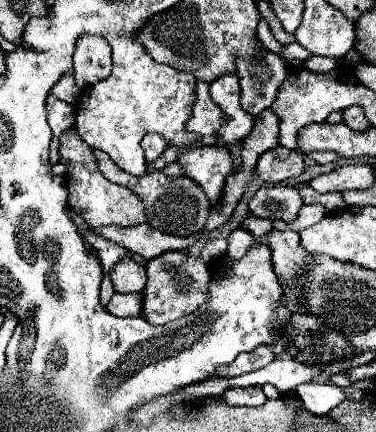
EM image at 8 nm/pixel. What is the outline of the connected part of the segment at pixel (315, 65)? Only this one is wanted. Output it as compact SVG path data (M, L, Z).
M312 55L308 61L304 61L304 67L310 69L310 71L316 71L316 73L328 73L332 69L336 69L340 61L338 59L332 59L332 57L318 57L318 55Z

